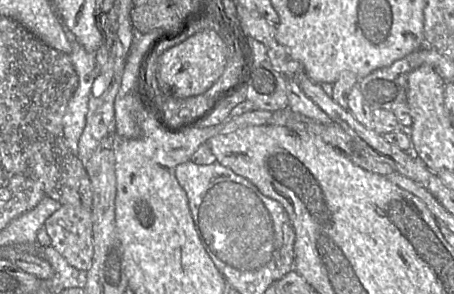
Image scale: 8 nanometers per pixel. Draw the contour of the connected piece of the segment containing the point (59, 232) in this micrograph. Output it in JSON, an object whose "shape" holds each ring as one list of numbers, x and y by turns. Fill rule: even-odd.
{"shape":[[62,205,43,227,53,247,69,265,87,271,92,265,94,246,91,209]]}

